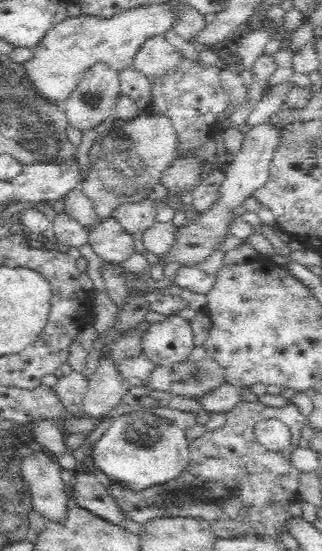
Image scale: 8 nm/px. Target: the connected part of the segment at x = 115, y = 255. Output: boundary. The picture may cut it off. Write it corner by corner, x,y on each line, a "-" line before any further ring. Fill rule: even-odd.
115,217
100,219
90,228
87,242
99,259
123,263
135,251
132,233
127,232

